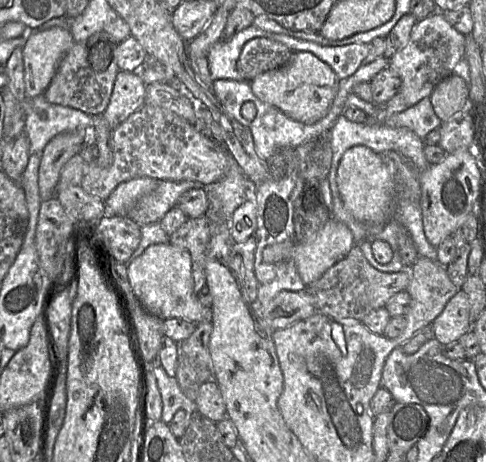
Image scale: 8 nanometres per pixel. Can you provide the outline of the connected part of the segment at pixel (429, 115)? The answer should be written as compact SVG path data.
M428 96L414 106L387 117L383 123L390 127L406 127L424 139L429 132L439 127L442 121L435 114Z

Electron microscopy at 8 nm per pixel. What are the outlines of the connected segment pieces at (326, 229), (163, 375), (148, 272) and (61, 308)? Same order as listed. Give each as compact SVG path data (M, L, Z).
M331 218L311 241L297 242L287 240L265 248L263 261L277 263L285 260L293 260L301 280L305 285L317 281L330 267L342 260L355 246L351 230L342 222Z
M149 364L148 370L153 371L161 393L163 405L161 420L169 424L178 410L190 407L187 397L181 390L177 378L169 376L160 364Z
M170 242L152 244L137 258L123 263L127 264L128 279L135 296L150 314L162 320L181 318L194 323L212 321L211 307L203 306L193 290L192 259L188 250L177 247Z
M78 281L61 292L52 302L49 321L53 338L59 353L65 361L68 357L69 336L71 330L72 306L78 289Z

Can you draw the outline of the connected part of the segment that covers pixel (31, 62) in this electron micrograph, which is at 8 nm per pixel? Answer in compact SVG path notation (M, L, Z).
M54 26L46 30L29 30L23 47L25 91L29 98L43 94L57 68L74 45L69 29Z

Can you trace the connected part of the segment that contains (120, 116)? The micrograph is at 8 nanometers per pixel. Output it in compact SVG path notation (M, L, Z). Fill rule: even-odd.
M119 70L109 104L102 114L113 129L145 104L146 84L137 72Z

